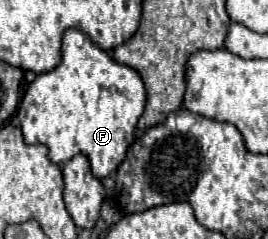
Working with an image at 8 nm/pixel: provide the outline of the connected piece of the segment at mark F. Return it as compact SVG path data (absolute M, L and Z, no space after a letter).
M69 28L63 34L61 44L61 64L51 72L39 74L27 88L21 104L17 108L17 118L21 122L23 140L27 144L45 144L49 148L49 160L53 164L65 164L79 152L89 158L91 172L95 178L105 178L117 170L123 162L127 146L135 138L135 126L145 108L145 86L139 74L123 64L117 64L111 54L97 48L83 32Z

